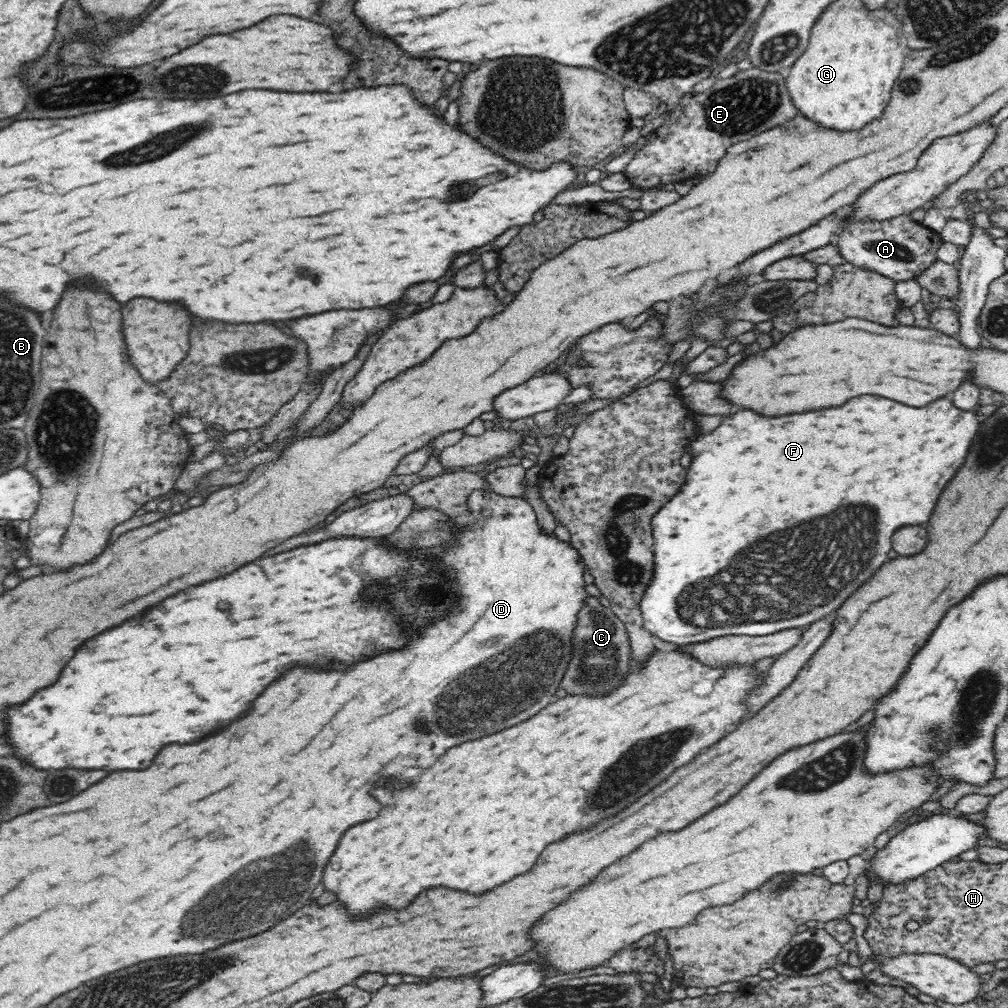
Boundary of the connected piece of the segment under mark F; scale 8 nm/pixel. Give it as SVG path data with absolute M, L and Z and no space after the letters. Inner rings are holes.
M860 396L848 400L848 404L840 408L822 408L816 412L800 412L782 418L768 418L752 410L742 410L724 418L724 422L714 432L699 434L694 438L690 444L691 464L685 476L684 488L679 488L680 492L672 496L652 517L653 576L639 604L645 629L666 642L682 646L728 635L766 636L809 626L819 618L832 616L840 602L856 588L856 584L864 584L884 562L888 562L894 532L902 526L916 526L930 520L940 492L962 466L970 442L978 434L978 428L980 422L974 412L962 412L946 398L940 398L924 408L910 408L882 396ZM830 544L834 544L830 562L822 568L808 568L808 564L820 564L820 548L830 548Z

